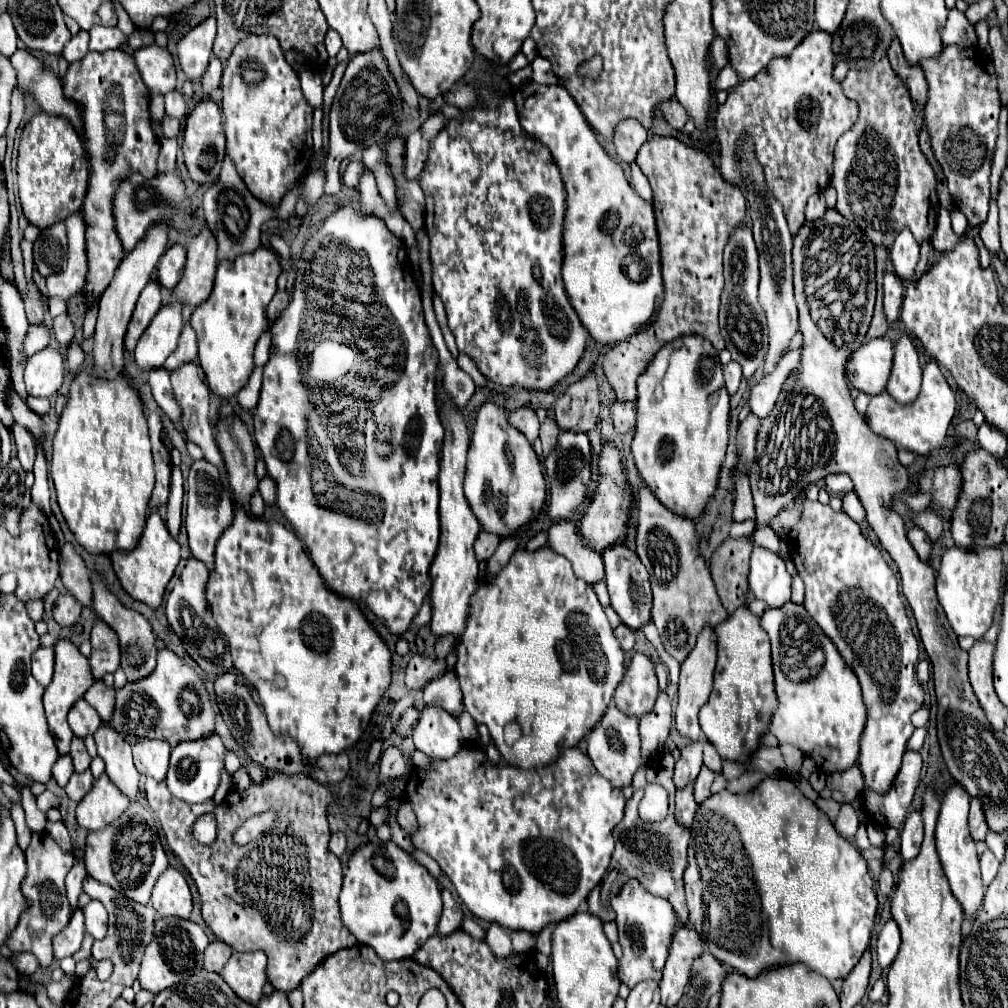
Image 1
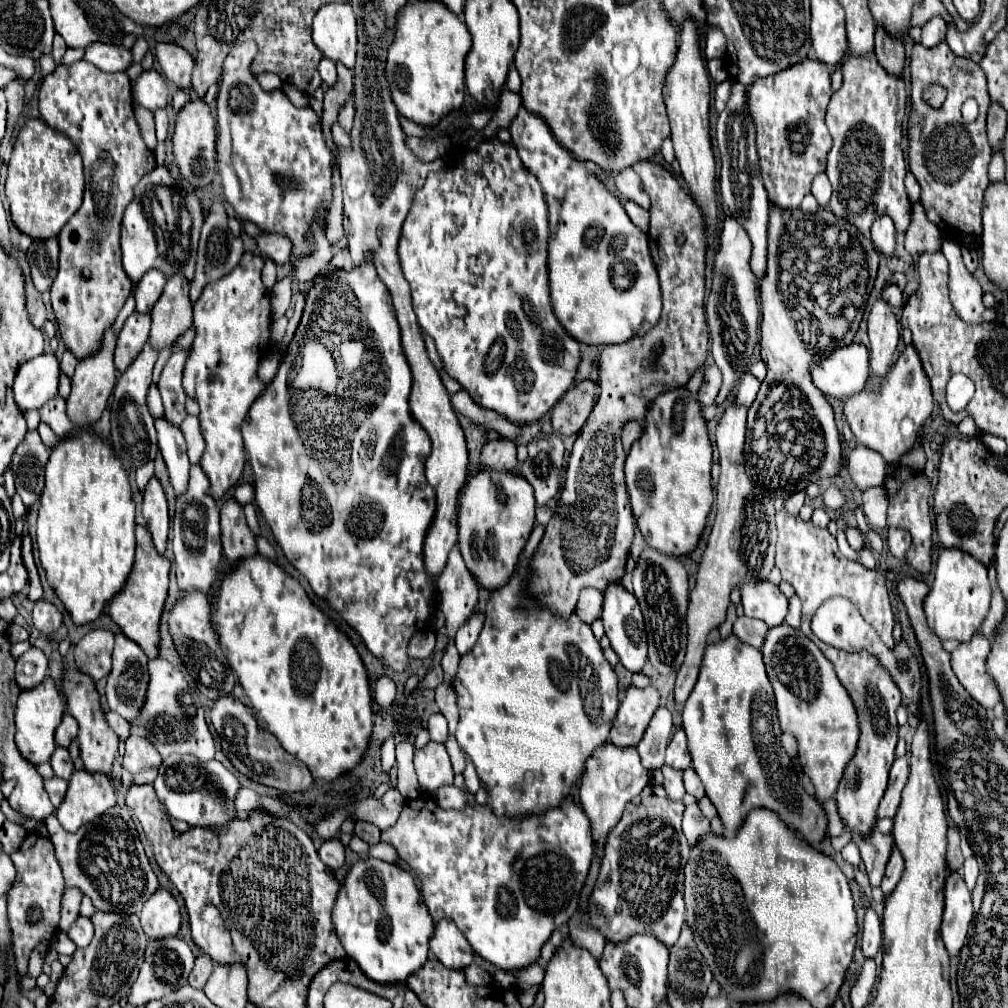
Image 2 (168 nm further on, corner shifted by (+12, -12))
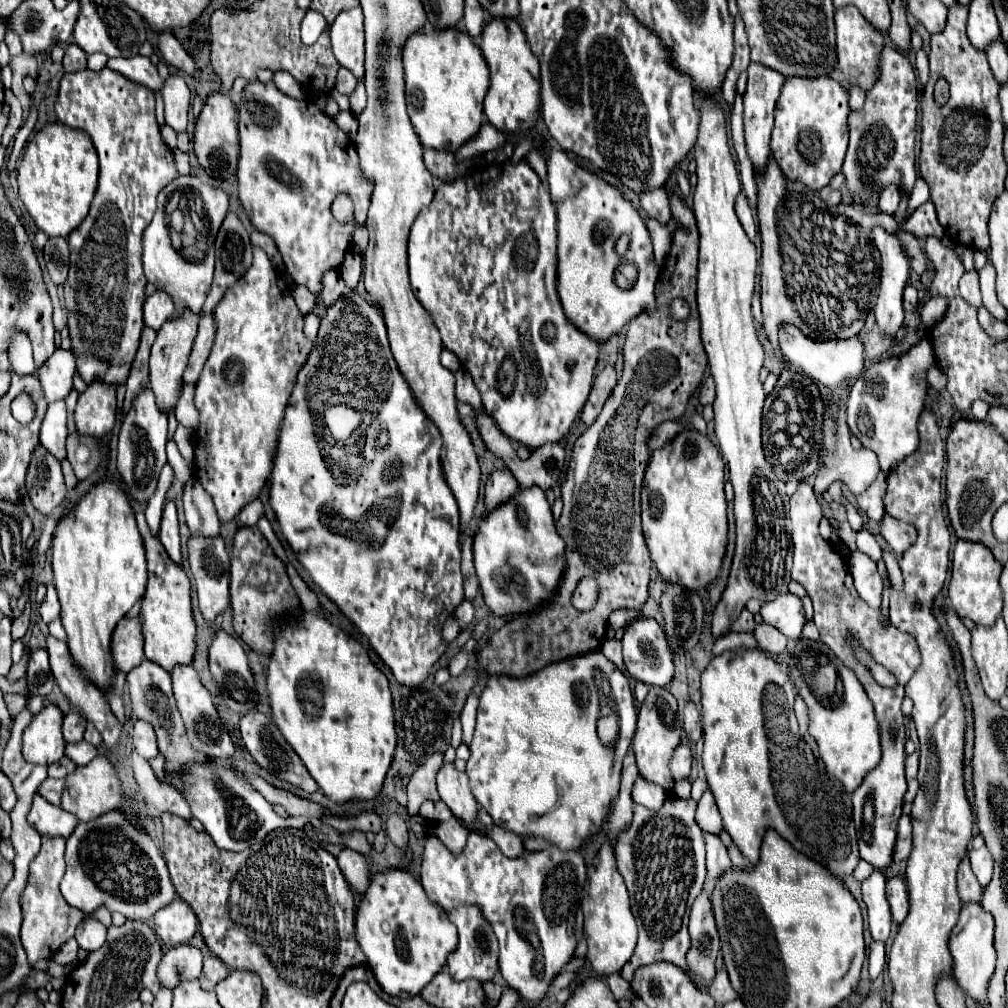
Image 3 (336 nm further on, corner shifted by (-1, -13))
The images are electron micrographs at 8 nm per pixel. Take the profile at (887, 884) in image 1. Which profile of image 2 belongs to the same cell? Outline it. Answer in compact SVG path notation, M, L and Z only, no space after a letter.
M874 830L868 838L858 838L856 844L860 848L862 862L866 864L866 872L868 872L872 886L880 886L880 880L884 876L884 866L894 848L892 836Z

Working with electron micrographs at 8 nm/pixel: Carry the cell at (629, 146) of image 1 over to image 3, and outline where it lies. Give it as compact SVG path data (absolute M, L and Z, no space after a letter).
M663 187L659 189L647 189L641 193L641 207L645 213L661 223L667 223L671 219L669 211L669 201L667 201L667 191Z

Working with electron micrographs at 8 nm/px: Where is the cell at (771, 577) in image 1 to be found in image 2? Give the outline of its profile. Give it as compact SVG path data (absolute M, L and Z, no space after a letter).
M770 582L742 584L744 614L766 622L770 628L780 626L788 614L788 598Z

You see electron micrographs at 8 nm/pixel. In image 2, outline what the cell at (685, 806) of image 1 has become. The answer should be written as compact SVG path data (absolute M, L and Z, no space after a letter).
M664 765L662 774L664 776L664 790L666 790L666 794L672 800L680 800L686 794L684 784L682 784L682 770L676 770L676 768Z

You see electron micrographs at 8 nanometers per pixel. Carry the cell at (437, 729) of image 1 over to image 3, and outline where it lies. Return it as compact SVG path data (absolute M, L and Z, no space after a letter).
M449 761L443 763L437 771L437 789L443 799L443 803L449 805L455 817L463 821L473 831L483 833L485 827L477 825L477 805L473 799L473 793L469 789L469 777L465 773L459 773L457 767Z

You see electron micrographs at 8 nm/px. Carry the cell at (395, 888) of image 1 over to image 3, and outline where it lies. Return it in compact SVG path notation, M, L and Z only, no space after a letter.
M385 869L371 877L355 913L355 935L379 985L403 999L419 995L457 947L455 925L437 905L431 905L421 883L403 869Z

